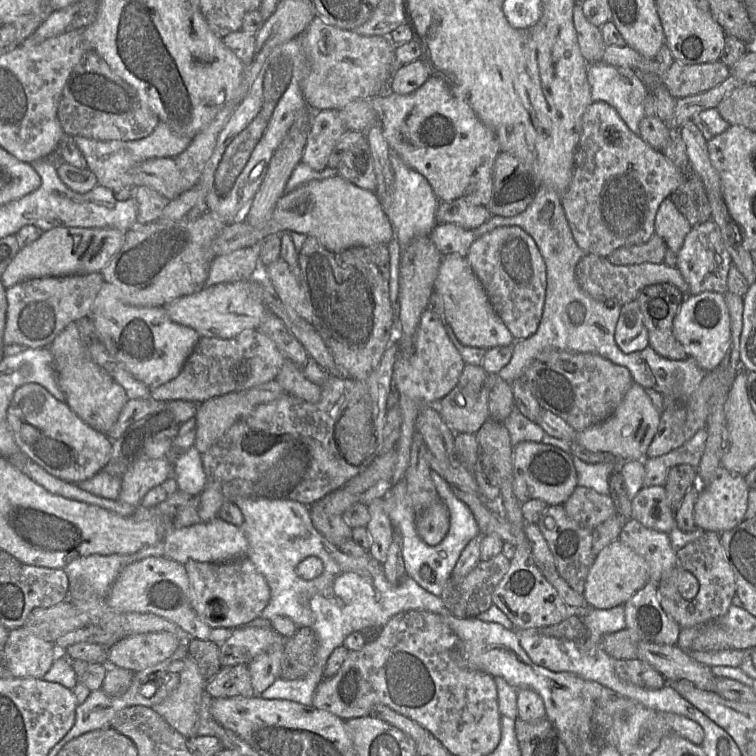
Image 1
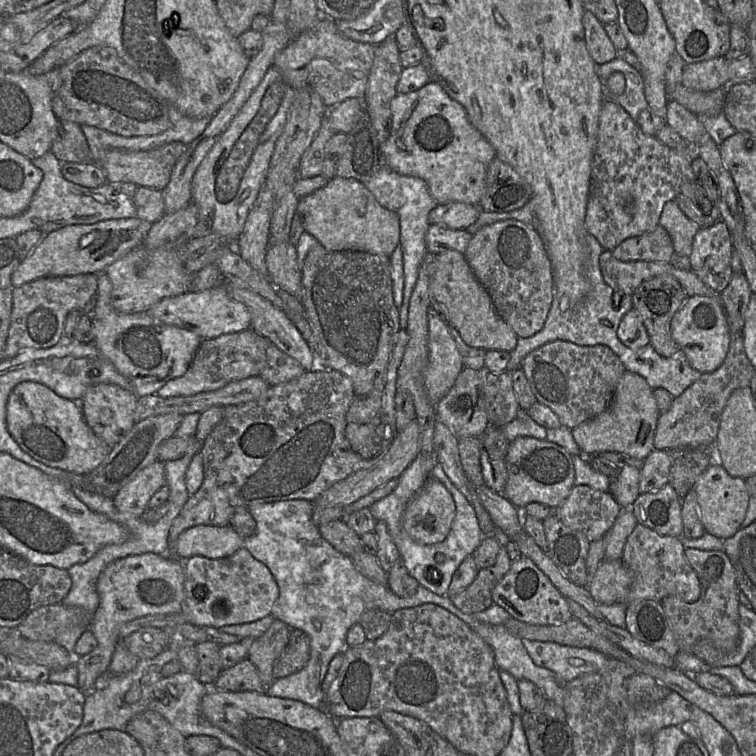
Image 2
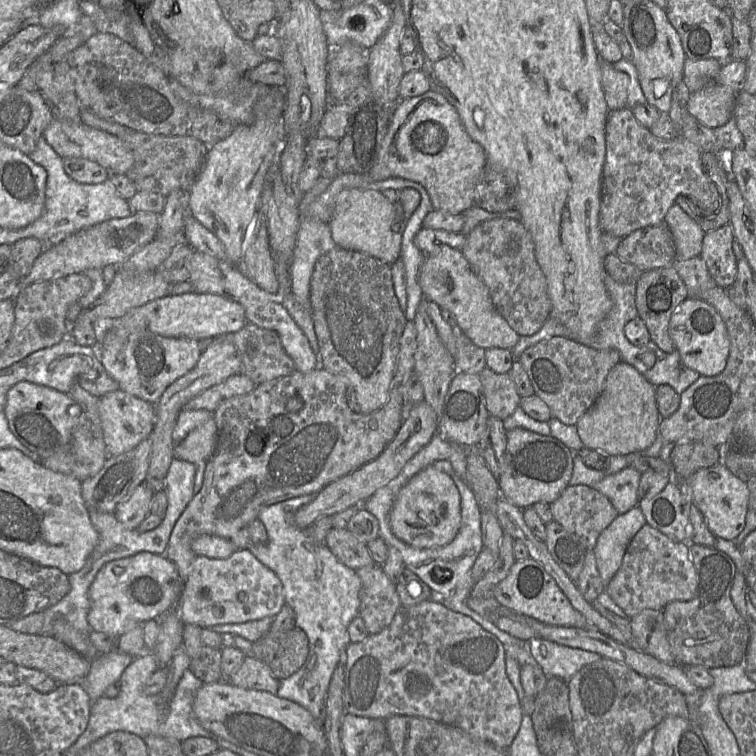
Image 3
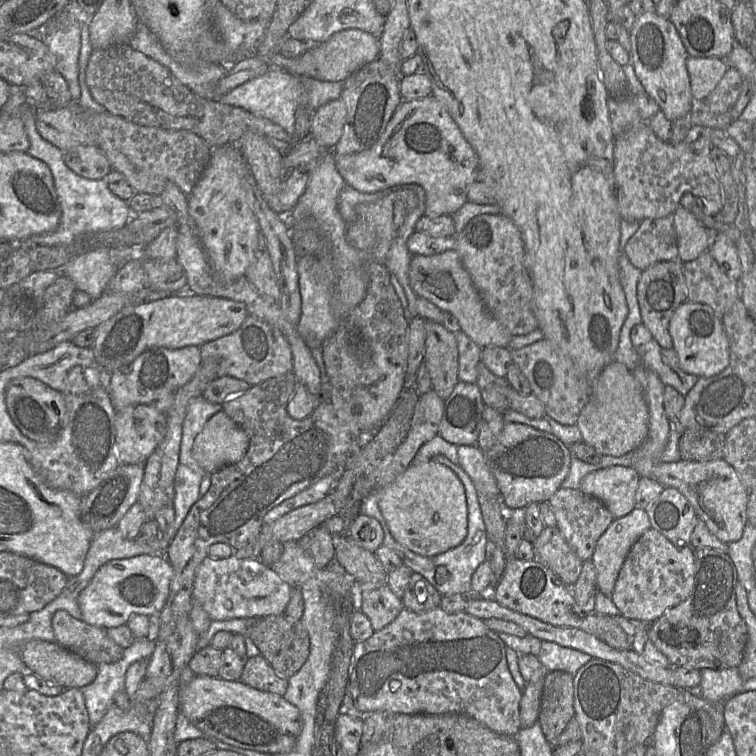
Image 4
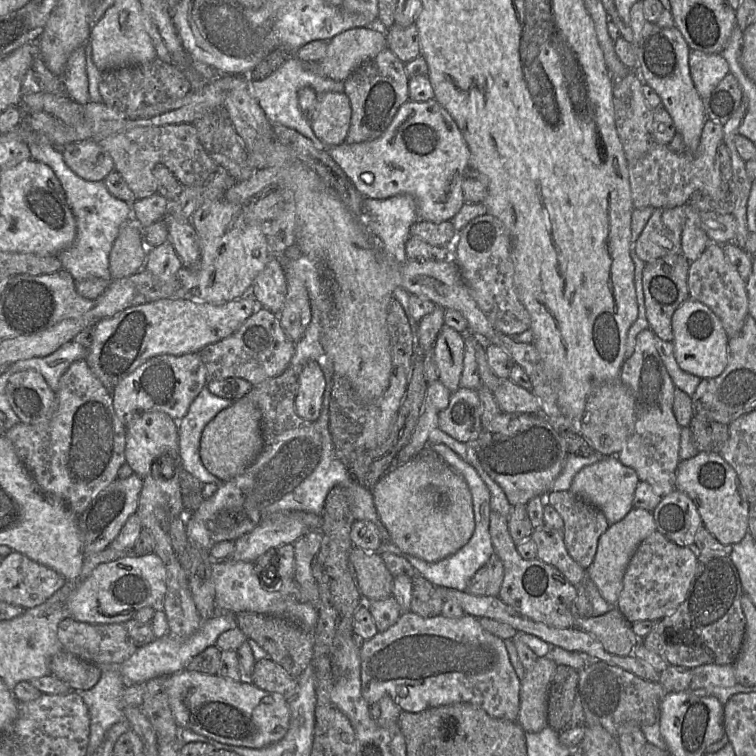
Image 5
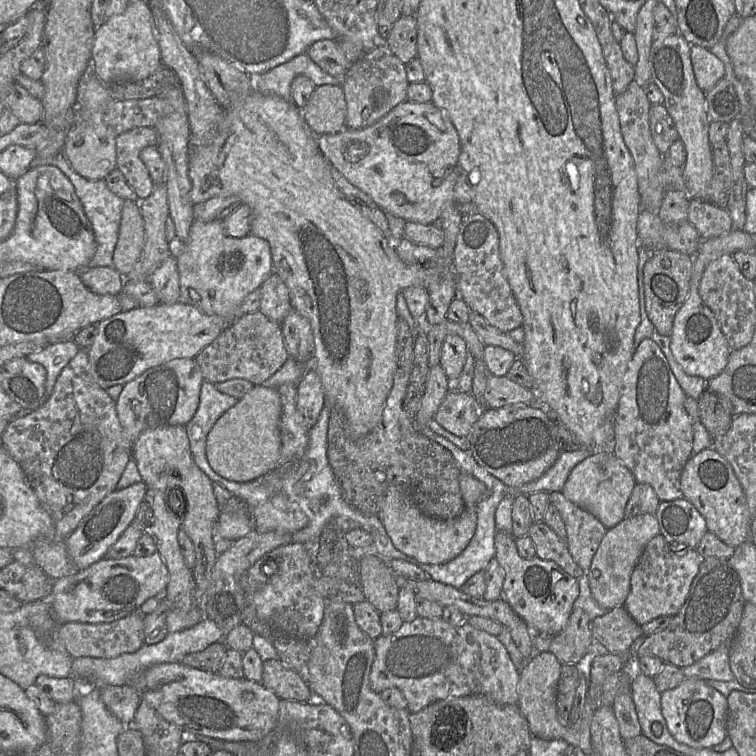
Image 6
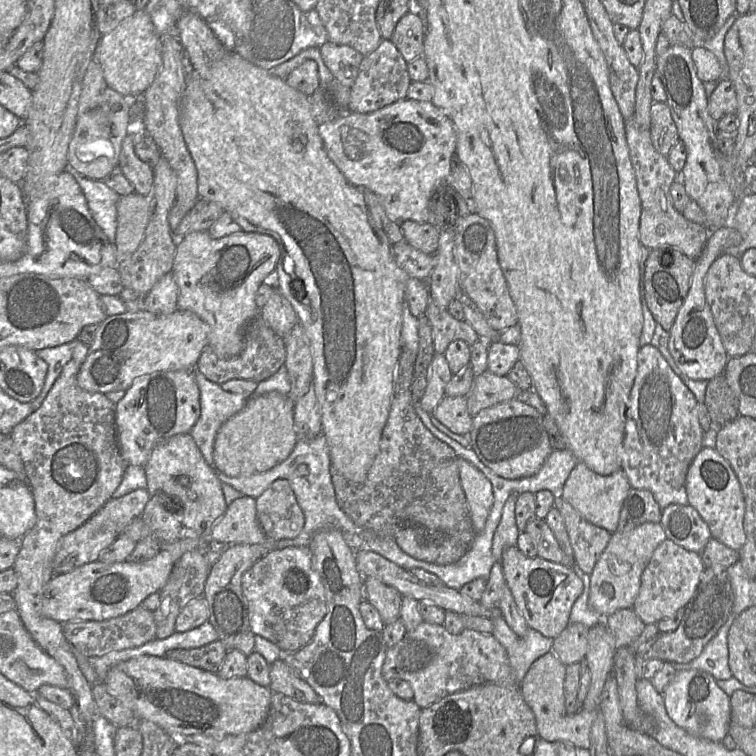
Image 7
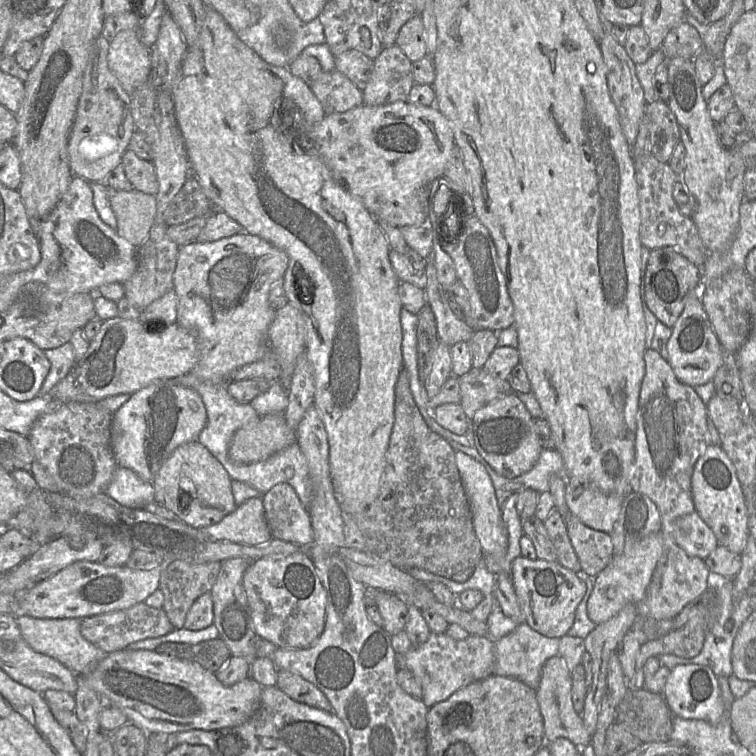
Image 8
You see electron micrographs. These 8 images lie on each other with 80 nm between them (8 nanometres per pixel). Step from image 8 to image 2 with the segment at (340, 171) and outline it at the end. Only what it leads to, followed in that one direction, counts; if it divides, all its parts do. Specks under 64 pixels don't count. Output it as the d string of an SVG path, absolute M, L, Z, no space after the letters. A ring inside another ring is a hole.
M429 81L416 91L397 93L390 108L391 131L386 142L381 145L381 166L400 175L425 181L438 204L462 202L478 206L485 187L487 170L496 157L496 152L489 141L470 123L463 105L452 99L438 83Z

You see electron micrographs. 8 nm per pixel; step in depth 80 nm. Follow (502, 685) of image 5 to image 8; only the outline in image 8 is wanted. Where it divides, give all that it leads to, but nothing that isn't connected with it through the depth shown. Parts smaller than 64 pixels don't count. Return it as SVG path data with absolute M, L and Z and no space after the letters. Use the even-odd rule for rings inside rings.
M445 632L430 634L428 640L407 652L396 655L398 670L406 669L413 673L422 688L421 700L428 707L449 698L459 689L490 675L495 664L495 642L489 636L469 635L456 640Z

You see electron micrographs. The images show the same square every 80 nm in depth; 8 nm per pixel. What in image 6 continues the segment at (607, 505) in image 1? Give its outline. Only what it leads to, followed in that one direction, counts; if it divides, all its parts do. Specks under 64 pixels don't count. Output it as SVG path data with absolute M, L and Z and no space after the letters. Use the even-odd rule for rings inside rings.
M561 492L548 495L549 503L558 510L565 524L567 548L587 574L608 529L591 513L567 500Z

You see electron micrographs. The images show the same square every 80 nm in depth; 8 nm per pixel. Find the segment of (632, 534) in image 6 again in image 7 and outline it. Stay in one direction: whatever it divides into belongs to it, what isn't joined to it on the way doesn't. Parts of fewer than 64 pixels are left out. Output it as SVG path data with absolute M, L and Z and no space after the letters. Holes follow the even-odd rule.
M646 522L630 531L616 531L595 564L590 576L588 605L605 618L620 609L630 609L638 596L641 576L656 548L666 540L660 523Z

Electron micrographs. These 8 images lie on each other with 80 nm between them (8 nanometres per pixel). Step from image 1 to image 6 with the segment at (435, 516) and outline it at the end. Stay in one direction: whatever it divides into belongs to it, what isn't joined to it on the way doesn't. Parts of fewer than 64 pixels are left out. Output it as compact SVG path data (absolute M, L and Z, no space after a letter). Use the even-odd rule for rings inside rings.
M390 485L377 517L399 551L422 563L442 564L457 557L474 536L477 526L475 508L465 506L461 515L452 520L433 518L420 511L408 487Z

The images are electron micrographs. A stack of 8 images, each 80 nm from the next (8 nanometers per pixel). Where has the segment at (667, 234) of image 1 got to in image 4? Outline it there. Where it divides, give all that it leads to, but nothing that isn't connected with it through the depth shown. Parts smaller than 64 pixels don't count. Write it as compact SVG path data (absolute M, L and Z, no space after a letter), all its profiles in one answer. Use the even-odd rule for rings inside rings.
M679 206L672 217L677 237L678 260L682 263L690 262L709 249L713 234L694 215Z

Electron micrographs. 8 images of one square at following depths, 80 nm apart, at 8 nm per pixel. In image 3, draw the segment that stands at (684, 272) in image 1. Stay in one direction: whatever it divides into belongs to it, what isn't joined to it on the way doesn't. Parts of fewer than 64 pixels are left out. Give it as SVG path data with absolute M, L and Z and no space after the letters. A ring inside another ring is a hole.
M726 224L705 233L700 256L706 263L709 274L716 284L729 288L737 274L737 260L733 252L733 230Z

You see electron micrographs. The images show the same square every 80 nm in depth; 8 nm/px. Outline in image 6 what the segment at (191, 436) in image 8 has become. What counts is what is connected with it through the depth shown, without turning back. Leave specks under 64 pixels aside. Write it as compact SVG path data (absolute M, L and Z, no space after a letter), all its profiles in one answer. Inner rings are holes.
M177 358L149 368L123 385L115 401L116 413L129 441L148 430L168 425L186 425L194 416L204 381L195 358Z

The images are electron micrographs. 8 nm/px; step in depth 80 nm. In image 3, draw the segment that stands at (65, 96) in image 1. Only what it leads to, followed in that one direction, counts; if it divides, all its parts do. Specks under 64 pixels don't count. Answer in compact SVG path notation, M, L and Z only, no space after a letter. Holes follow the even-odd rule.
M96 33L62 60L52 64L47 72L38 73L37 86L45 101L51 105L57 104L63 94L71 92L76 95L82 110L91 111L103 119L147 134L194 137L207 146L213 146L227 138L239 125L213 109L182 98L173 89L173 80L160 68L145 58L132 44L109 33Z

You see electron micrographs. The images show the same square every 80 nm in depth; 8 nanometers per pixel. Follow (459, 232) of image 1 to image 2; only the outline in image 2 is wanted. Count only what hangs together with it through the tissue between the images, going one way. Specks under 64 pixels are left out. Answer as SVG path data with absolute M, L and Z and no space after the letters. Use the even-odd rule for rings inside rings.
M430 225L425 236L427 252L437 255L445 250L456 250L464 255L472 235L465 229L455 230L444 225Z

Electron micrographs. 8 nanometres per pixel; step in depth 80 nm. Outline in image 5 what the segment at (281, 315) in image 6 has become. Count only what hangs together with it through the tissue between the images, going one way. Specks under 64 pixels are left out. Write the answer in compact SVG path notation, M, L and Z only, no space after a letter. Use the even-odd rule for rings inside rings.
M270 258L265 268L255 277L250 288L259 308L278 314L284 306L287 292L286 275L275 258Z

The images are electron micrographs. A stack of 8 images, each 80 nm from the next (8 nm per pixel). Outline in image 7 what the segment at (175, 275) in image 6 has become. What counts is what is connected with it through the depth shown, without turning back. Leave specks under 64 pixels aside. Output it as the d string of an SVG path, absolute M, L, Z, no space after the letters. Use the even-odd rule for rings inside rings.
M172 272L165 274L146 294L145 309L156 315L169 315L177 310L178 285Z

